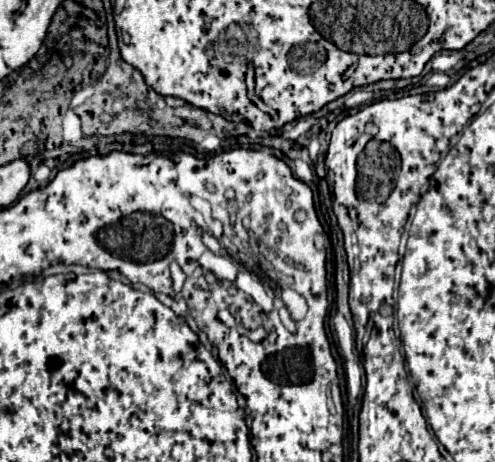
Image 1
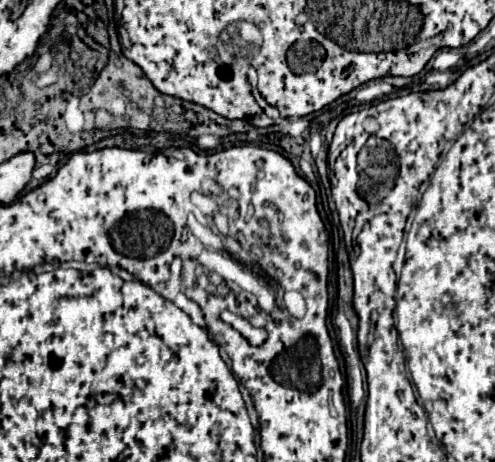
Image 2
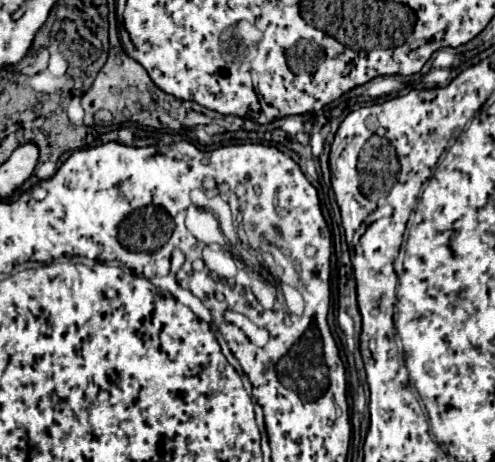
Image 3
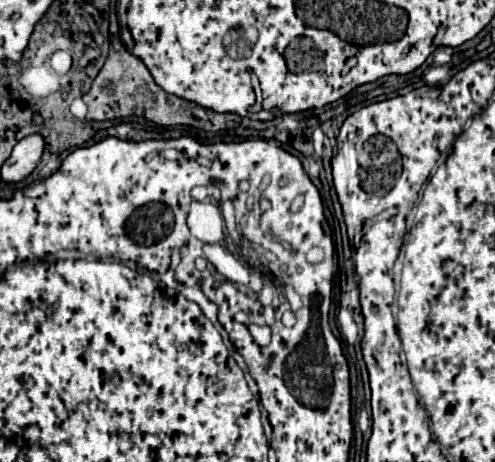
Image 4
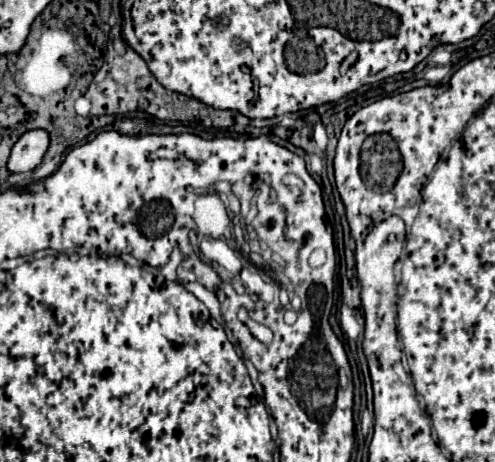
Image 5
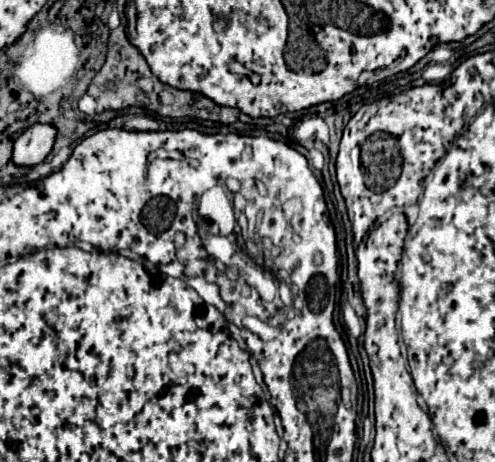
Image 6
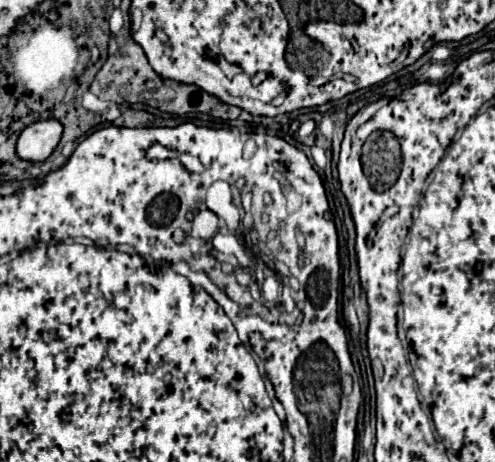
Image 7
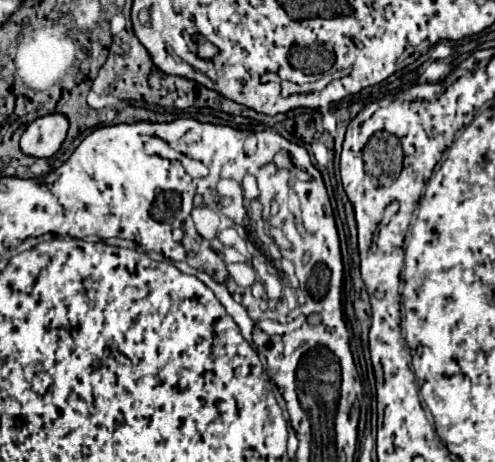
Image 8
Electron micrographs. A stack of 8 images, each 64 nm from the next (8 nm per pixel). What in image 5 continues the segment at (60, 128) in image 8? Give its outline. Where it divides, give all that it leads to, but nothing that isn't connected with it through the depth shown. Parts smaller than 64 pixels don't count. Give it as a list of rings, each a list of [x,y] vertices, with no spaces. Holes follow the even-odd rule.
[[[36,128],[36,130],[24,132],[12,148],[12,154],[8,160],[8,170],[12,174],[32,172],[42,162],[48,146],[50,146],[50,134],[46,130]]]

